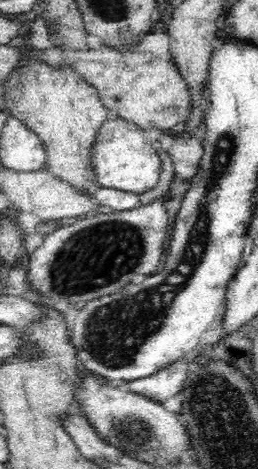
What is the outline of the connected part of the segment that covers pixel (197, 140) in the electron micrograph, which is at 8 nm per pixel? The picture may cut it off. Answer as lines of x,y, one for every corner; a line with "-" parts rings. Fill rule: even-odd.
159,128
157,142
172,159
176,173
189,180
194,178
204,152
204,136
200,132
184,130
176,134
172,129

